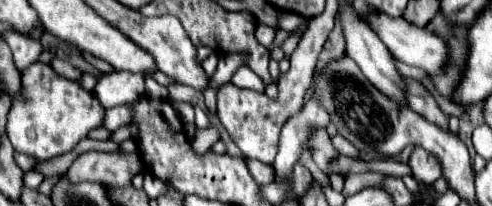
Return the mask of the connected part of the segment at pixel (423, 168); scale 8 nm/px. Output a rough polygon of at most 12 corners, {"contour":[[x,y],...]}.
{"contour":[[422,147],[412,151],[408,165],[418,181],[442,177],[440,159]]}

